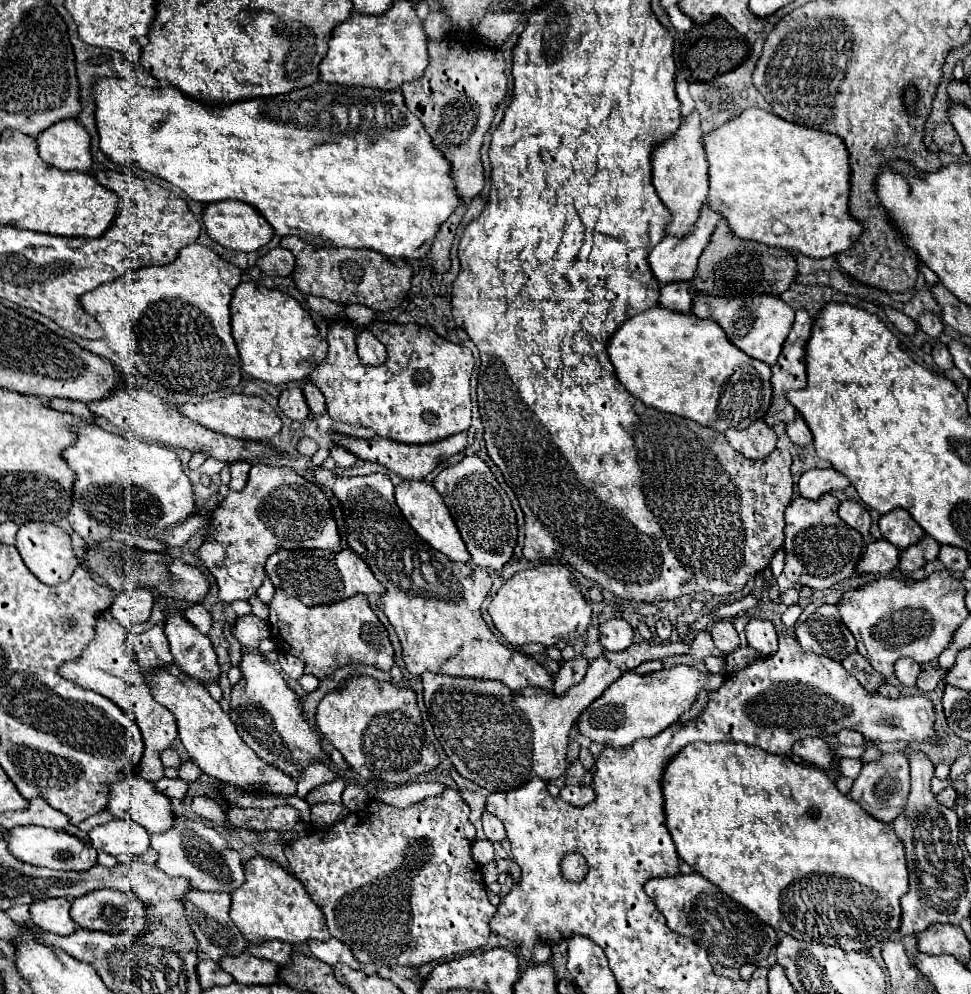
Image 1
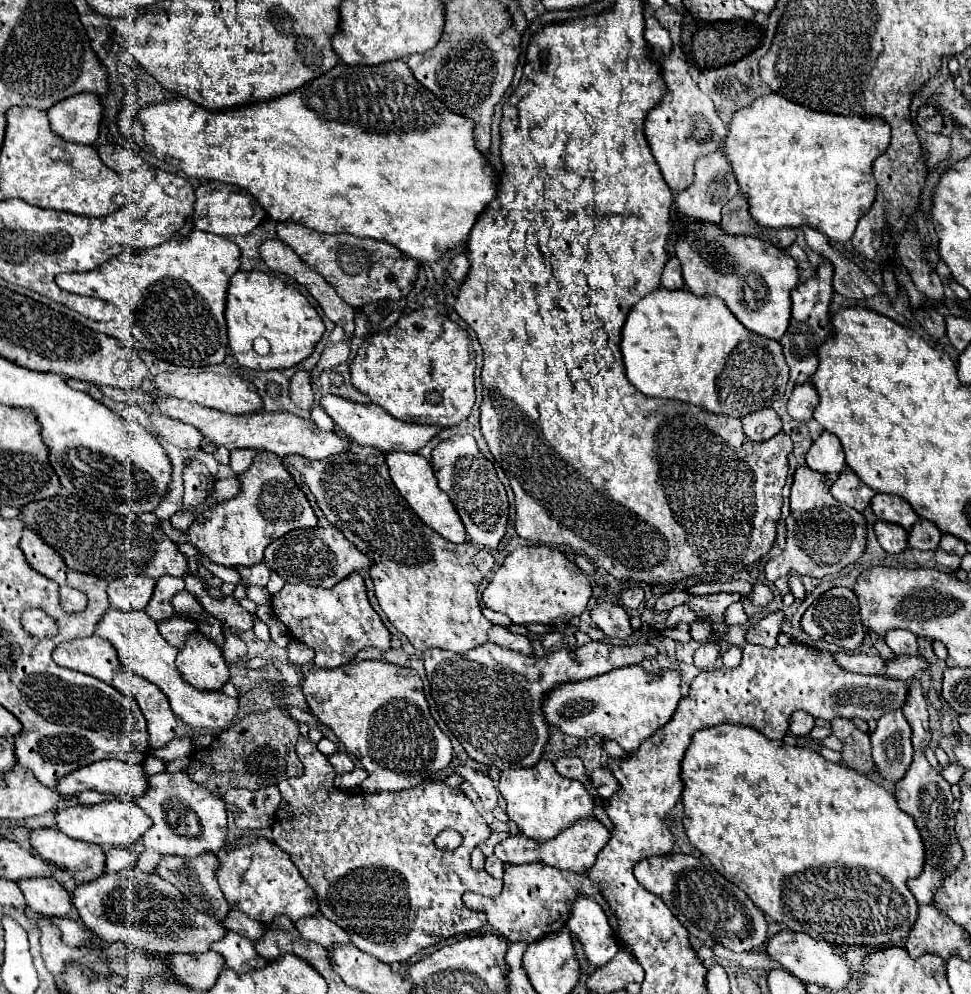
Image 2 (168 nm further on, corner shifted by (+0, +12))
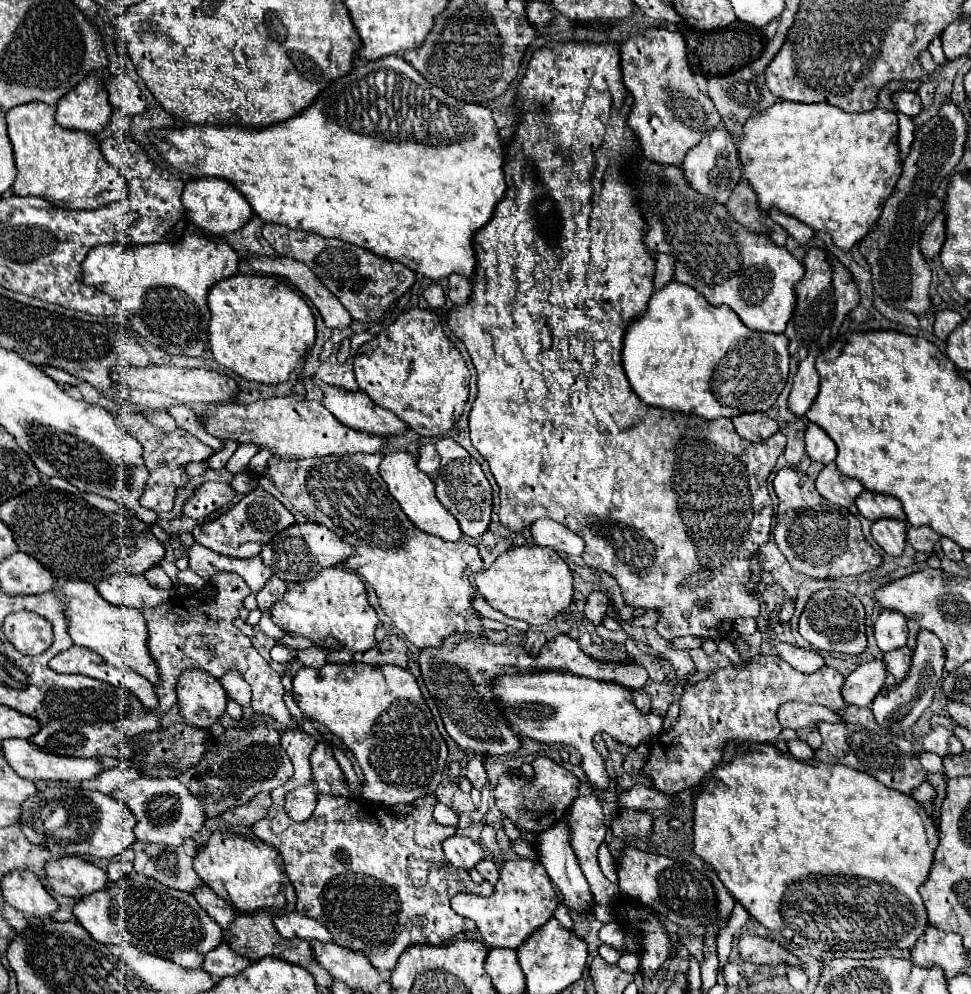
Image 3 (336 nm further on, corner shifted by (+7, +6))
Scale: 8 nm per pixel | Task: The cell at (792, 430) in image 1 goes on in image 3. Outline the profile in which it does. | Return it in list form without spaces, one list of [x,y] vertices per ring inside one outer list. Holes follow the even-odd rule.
[[[810,350],[810,354],[798,364],[798,372],[794,376],[794,384],[788,396],[788,408],[792,408],[792,412],[800,418],[810,410],[818,394],[818,372],[814,368],[816,356],[818,350]]]

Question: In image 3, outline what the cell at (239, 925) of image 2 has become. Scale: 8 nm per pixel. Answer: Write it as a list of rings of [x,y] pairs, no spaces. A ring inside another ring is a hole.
[[[208,886],[196,890],[194,898],[198,900],[198,904],[208,912],[210,918],[214,918],[222,930],[228,930],[228,926],[234,922],[236,918],[236,910],[226,902],[222,900],[220,896],[216,896]]]

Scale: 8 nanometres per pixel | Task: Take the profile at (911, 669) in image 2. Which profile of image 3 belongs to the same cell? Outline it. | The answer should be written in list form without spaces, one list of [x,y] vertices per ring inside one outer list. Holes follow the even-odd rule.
[[[868,660],[860,664],[850,676],[846,676],[842,696],[854,706],[868,708],[886,680],[884,660]]]

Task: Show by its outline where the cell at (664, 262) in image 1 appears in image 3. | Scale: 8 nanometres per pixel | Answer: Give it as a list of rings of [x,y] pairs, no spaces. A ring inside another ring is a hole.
[[[716,128],[714,132],[706,134],[698,146],[694,146],[684,162],[682,162],[682,172],[686,182],[696,190],[698,194],[704,194],[706,198],[712,198],[714,202],[726,204],[730,192],[734,186],[740,182],[740,162],[738,162],[738,150],[732,140],[732,136],[724,128]]]

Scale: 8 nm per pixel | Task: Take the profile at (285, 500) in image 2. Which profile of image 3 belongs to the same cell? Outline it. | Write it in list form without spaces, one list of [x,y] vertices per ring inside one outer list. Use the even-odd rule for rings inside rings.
[[[256,488],[250,494],[246,494],[236,506],[232,506],[228,512],[220,514],[210,522],[196,526],[192,530],[192,536],[200,546],[206,546],[218,554],[232,556],[232,558],[252,558],[258,556],[262,546],[268,544],[278,532],[286,530],[292,524],[296,524],[292,512],[286,510],[284,504],[276,500],[272,494],[268,494],[262,488]]]

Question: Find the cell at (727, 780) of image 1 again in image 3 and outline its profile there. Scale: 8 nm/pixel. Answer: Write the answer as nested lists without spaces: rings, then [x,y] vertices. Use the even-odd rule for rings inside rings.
[[[732,744],[724,750],[726,764],[714,766],[702,786],[694,792],[694,852],[716,872],[722,884],[728,888],[732,898],[740,902],[752,918],[756,918],[768,930],[782,932],[786,928],[800,928],[800,944],[804,948],[816,950],[874,950],[874,948],[906,948],[910,950],[918,936],[928,924],[924,902],[918,894],[918,886],[928,878],[934,850],[938,846],[938,828],[932,818],[918,806],[918,802],[898,790],[886,788],[868,774],[856,772],[842,764],[822,764],[822,762],[802,762],[796,758],[786,758],[772,744],[750,744],[748,750],[734,748]]]

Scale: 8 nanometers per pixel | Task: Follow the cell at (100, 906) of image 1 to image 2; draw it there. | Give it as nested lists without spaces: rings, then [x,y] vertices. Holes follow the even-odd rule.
[[[131,868],[131,870],[119,872],[119,874],[109,872],[109,874],[99,876],[93,882],[79,884],[73,892],[73,906],[77,908],[83,924],[89,930],[93,930],[97,936],[101,936],[103,940],[123,942],[123,944],[129,944],[137,950],[145,950],[145,952],[201,954],[201,952],[207,952],[213,942],[221,940],[227,934],[223,924],[219,924],[213,916],[191,908],[187,898],[173,884],[169,884],[167,880],[159,878],[153,872],[143,872],[139,868]]]

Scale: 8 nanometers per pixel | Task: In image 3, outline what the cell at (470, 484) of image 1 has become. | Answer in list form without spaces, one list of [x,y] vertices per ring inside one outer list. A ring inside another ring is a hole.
[[[442,438],[420,448],[418,468],[436,484],[438,500],[458,520],[462,532],[478,540],[488,530],[492,514],[492,486],[486,480],[480,464],[456,440]]]

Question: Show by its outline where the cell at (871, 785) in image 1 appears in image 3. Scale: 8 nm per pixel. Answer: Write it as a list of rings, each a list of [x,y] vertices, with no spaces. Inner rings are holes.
[[[920,630],[918,644],[916,644],[916,650],[912,654],[912,666],[910,666],[910,672],[908,672],[906,680],[902,684],[892,686],[890,690],[882,690],[870,706],[878,726],[892,732],[892,734],[896,734],[896,736],[904,736],[916,724],[920,714],[932,704],[932,696],[934,696],[934,690],[940,684],[942,670],[944,670],[942,642],[932,632]]]

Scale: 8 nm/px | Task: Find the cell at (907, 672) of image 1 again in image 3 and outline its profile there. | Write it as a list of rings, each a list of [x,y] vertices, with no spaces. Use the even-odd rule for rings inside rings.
[[[882,610],[876,624],[874,624],[874,636],[876,636],[878,648],[882,652],[904,648],[908,644],[906,618],[898,612]]]

